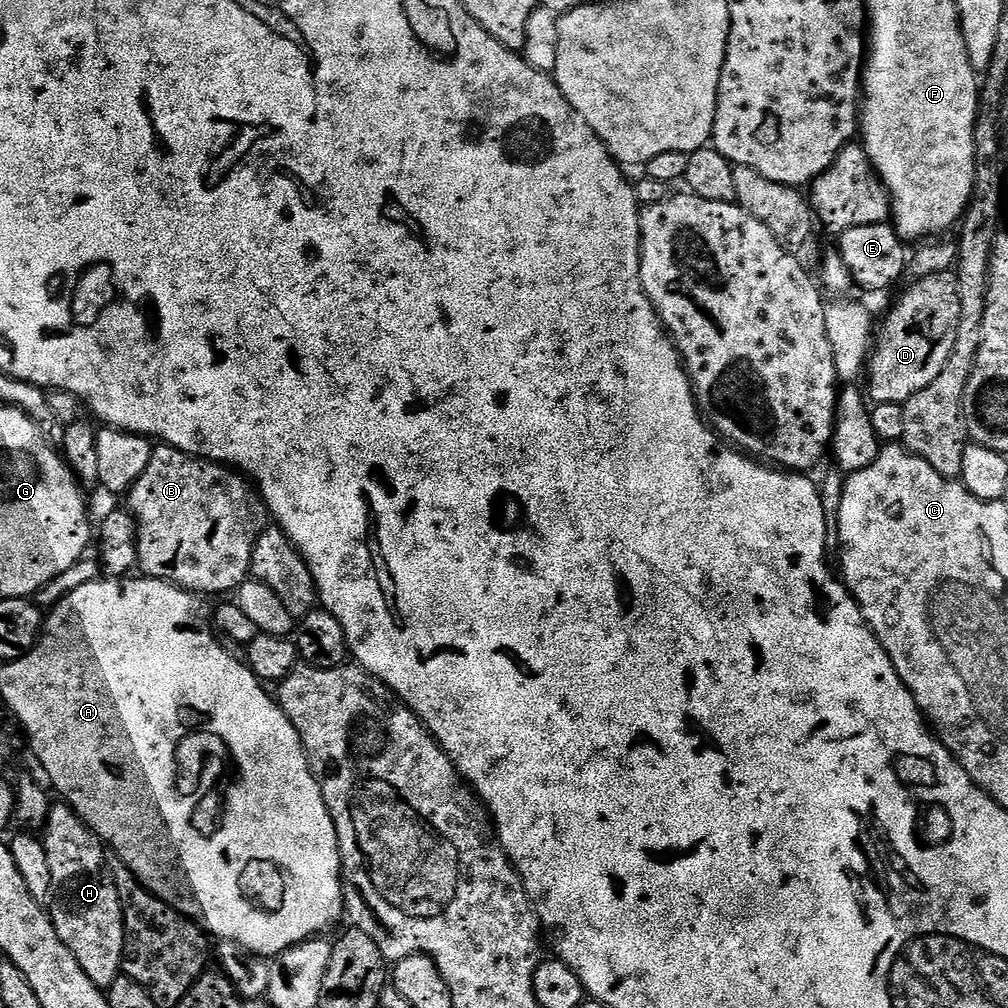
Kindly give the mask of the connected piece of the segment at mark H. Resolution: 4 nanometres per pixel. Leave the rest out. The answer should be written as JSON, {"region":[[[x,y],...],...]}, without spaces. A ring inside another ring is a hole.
{"region":[[[56,803],[48,811],[48,819],[42,826],[42,839],[46,858],[50,858],[50,874],[52,875],[52,886],[55,899],[60,899],[60,908],[51,909],[50,915],[52,925],[62,938],[62,942],[74,954],[78,966],[101,990],[106,990],[122,974],[124,966],[124,945],[126,933],[124,931],[124,910],[126,907],[125,897],[120,896],[120,888],[116,885],[116,876],[108,865],[109,849],[103,840],[96,835],[96,832],[85,825],[81,816],[70,811],[65,803]]]}

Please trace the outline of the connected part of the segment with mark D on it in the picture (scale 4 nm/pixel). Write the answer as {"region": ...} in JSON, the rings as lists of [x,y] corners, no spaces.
{"region":[[[947,271],[921,276],[915,283],[893,306],[892,313],[884,320],[884,329],[881,332],[879,329],[866,376],[866,392],[873,405],[907,404],[910,398],[947,373],[944,371],[956,352],[960,319],[964,316],[964,304],[960,301],[961,281]]]}

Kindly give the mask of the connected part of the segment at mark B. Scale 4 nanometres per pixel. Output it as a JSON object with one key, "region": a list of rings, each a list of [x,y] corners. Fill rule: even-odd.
{"region":[[[157,443],[153,447],[150,466],[146,466],[142,478],[138,478],[138,482],[132,487],[131,492],[127,493],[126,500],[129,500],[127,503],[130,505],[130,511],[136,517],[136,533],[138,534],[136,545],[138,546],[138,558],[140,559],[139,571],[149,579],[165,580],[168,583],[176,584],[180,588],[186,589],[188,592],[193,592],[206,598],[218,594],[228,593],[229,595],[244,584],[251,573],[254,546],[270,520],[268,505],[265,504],[264,497],[239,471],[222,464],[215,464],[213,460],[201,460],[199,456],[191,456],[182,450],[170,447],[169,444]]]}

